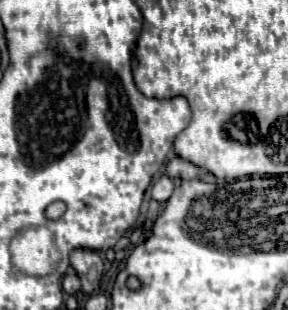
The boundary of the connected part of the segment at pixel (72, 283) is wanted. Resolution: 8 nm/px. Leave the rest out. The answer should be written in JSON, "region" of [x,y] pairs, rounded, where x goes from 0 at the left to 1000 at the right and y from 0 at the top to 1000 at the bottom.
{"region":[[[236,877],[215,903],[215,923],[222,923],[229,948],[264,948],[278,935],[278,897],[257,877]]]}

